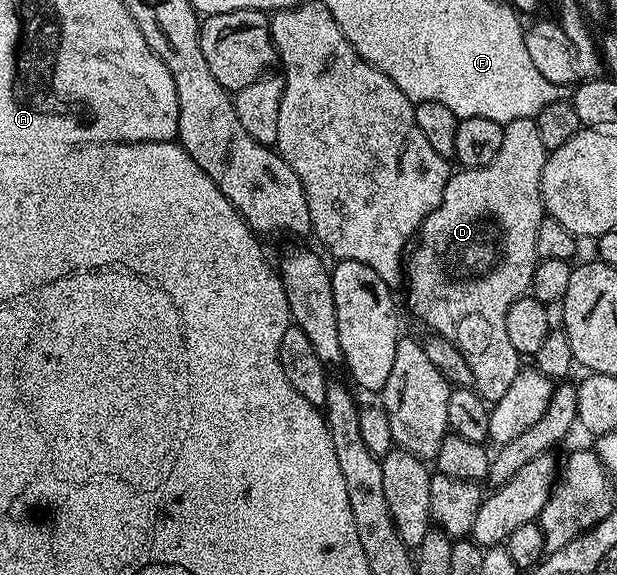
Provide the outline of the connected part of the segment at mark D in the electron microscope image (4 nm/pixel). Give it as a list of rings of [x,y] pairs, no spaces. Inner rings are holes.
[[[533,117],[512,119],[504,127],[500,152],[488,167],[459,168],[451,172],[436,211],[428,215],[419,229],[404,265],[408,285],[410,281],[406,301],[411,311],[430,331],[453,341],[468,367],[472,367],[473,388],[487,403],[498,401],[500,395],[512,387],[512,379],[516,379],[520,368],[520,354],[508,339],[504,319],[508,307],[512,307],[516,299],[527,296],[534,269],[540,260],[536,251],[536,234],[540,232],[544,216],[542,172],[547,156],[548,150],[544,143],[540,143],[537,120]]]

